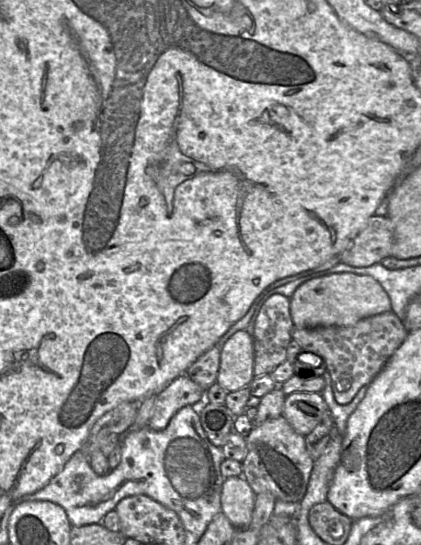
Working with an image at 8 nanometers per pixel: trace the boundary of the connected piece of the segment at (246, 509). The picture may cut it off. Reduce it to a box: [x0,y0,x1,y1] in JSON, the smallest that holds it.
[221,476,256,529]

